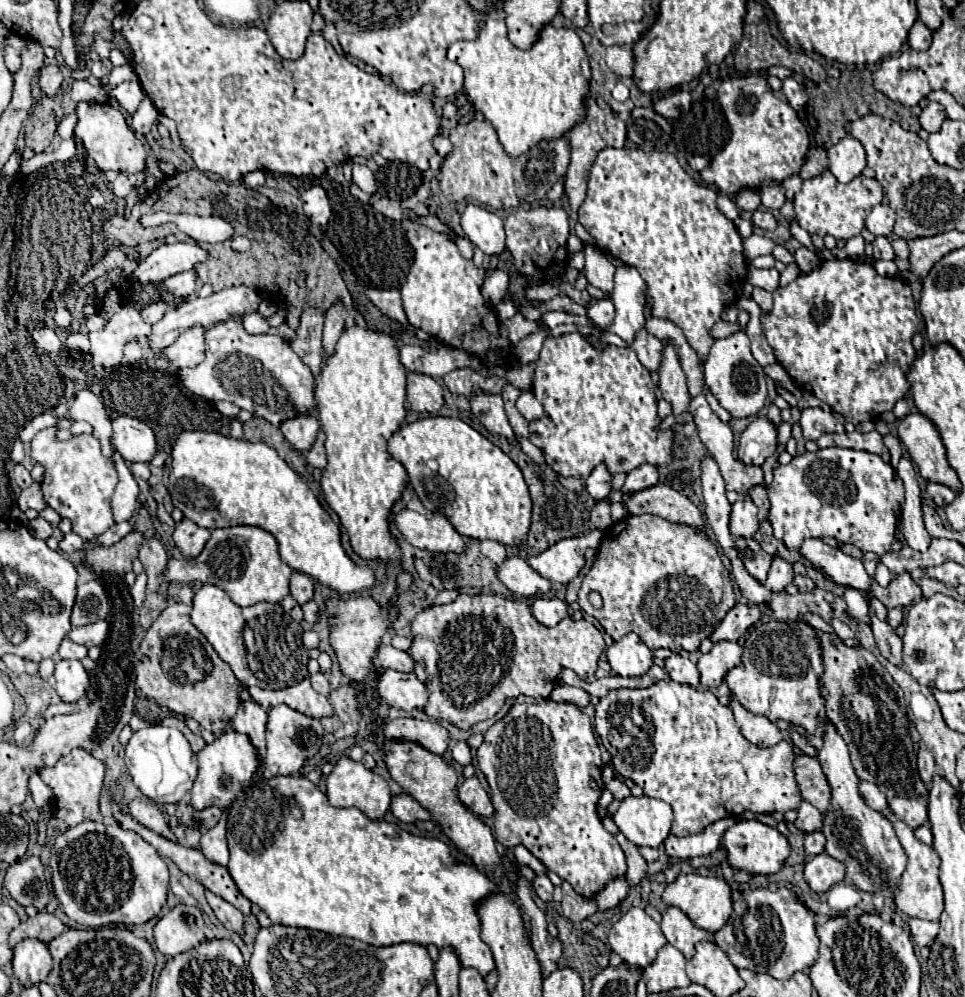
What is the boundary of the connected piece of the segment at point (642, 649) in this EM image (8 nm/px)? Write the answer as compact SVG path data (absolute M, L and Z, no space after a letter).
M627 633L621 641L615 641L607 649L607 659L611 669L621 677L641 677L653 665L649 647L635 633Z

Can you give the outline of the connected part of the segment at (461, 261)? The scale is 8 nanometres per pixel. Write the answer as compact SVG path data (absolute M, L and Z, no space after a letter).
M403 221L403 229L407 231L409 243L415 249L415 261L407 275L407 283L401 287L403 307L409 323L439 341L447 341L447 345L465 349L467 353L479 355L487 349L503 351L505 355L499 363L505 363L505 359L509 359L511 343L499 335L497 315L485 305L481 295L481 285L487 271L477 269L473 261L467 261L459 253L455 241L447 239L447 235L435 233L413 221Z

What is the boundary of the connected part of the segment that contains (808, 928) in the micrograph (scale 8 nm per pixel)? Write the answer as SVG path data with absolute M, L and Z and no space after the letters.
M779 887L775 891L771 891L771 889L753 889L749 893L743 893L735 901L735 909L733 909L727 925L715 933L715 943L727 953L727 957L731 959L731 963L737 969L767 973L767 975L771 975L779 981L791 979L793 973L809 969L811 963L815 963L815 959L819 957L819 937L815 933L815 913L809 911L797 899L797 895L787 887Z

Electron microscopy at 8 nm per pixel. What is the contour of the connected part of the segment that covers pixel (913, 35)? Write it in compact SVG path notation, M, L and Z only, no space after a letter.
M917 19L909 31L909 45L913 49L927 51L927 47L931 47L931 39L933 39L933 31L921 19Z

